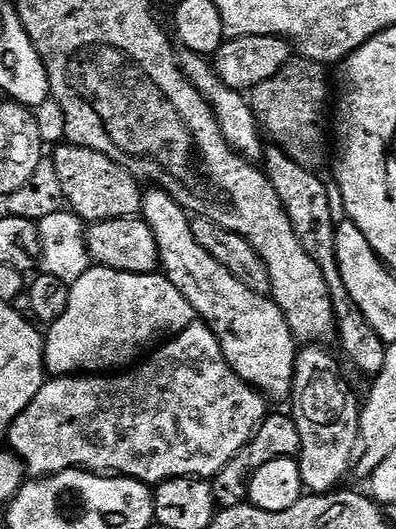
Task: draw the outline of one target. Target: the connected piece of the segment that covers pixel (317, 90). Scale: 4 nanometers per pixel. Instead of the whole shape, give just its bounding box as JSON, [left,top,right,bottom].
[250,56,330,168]

